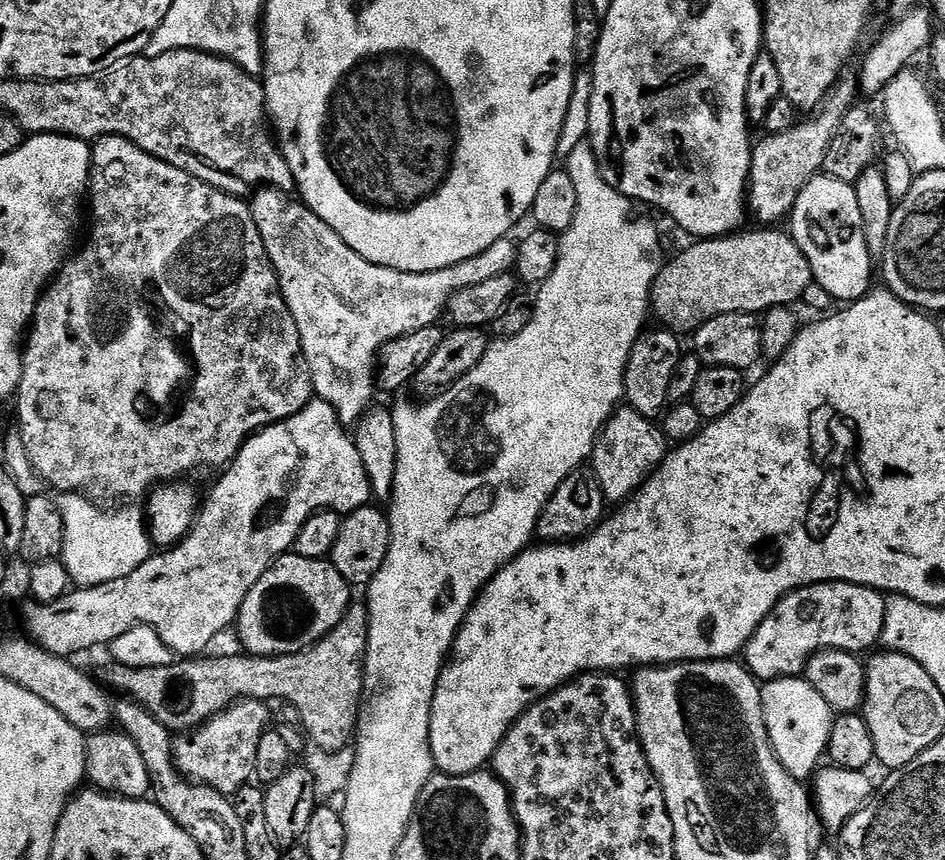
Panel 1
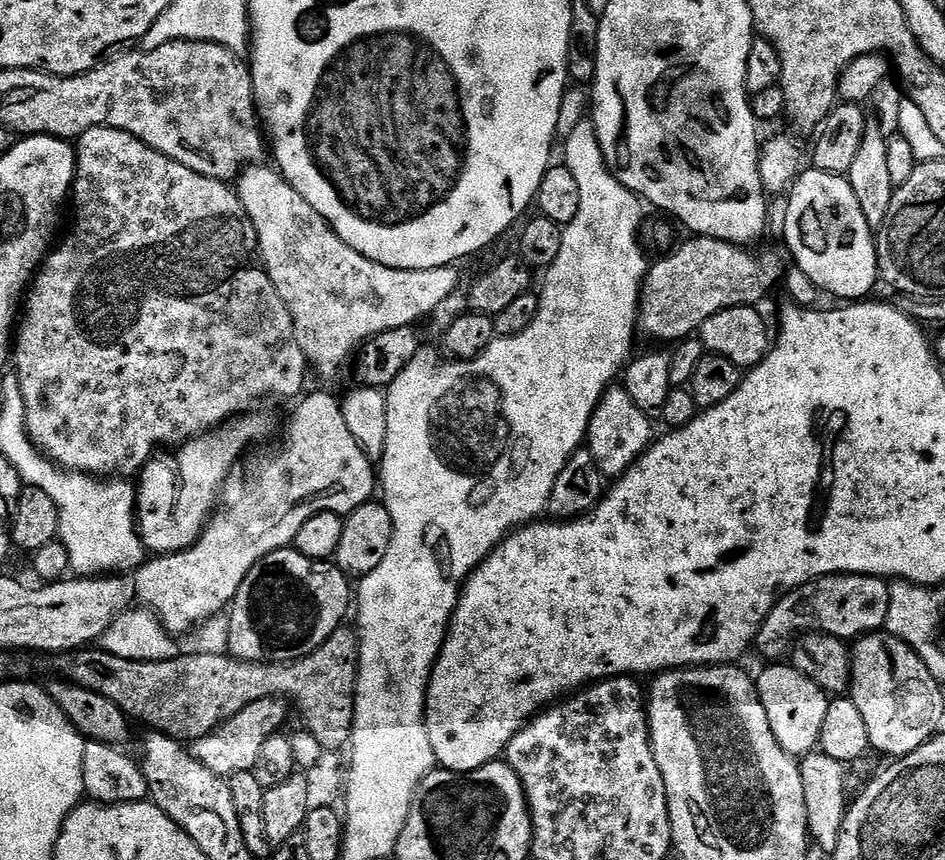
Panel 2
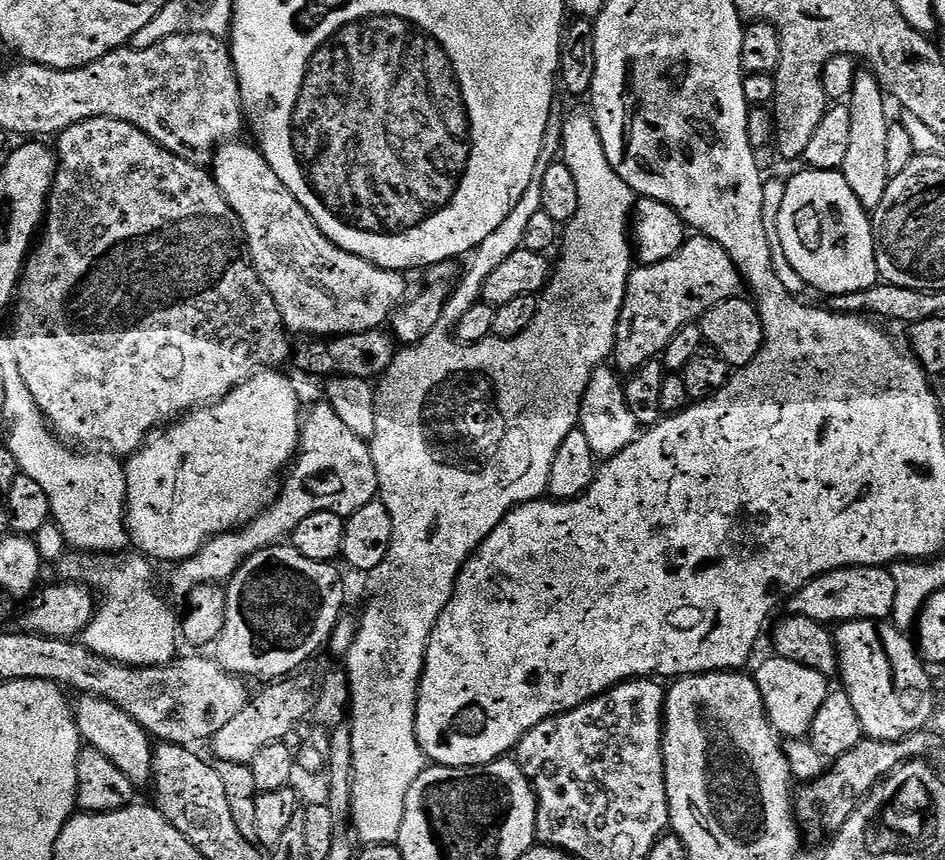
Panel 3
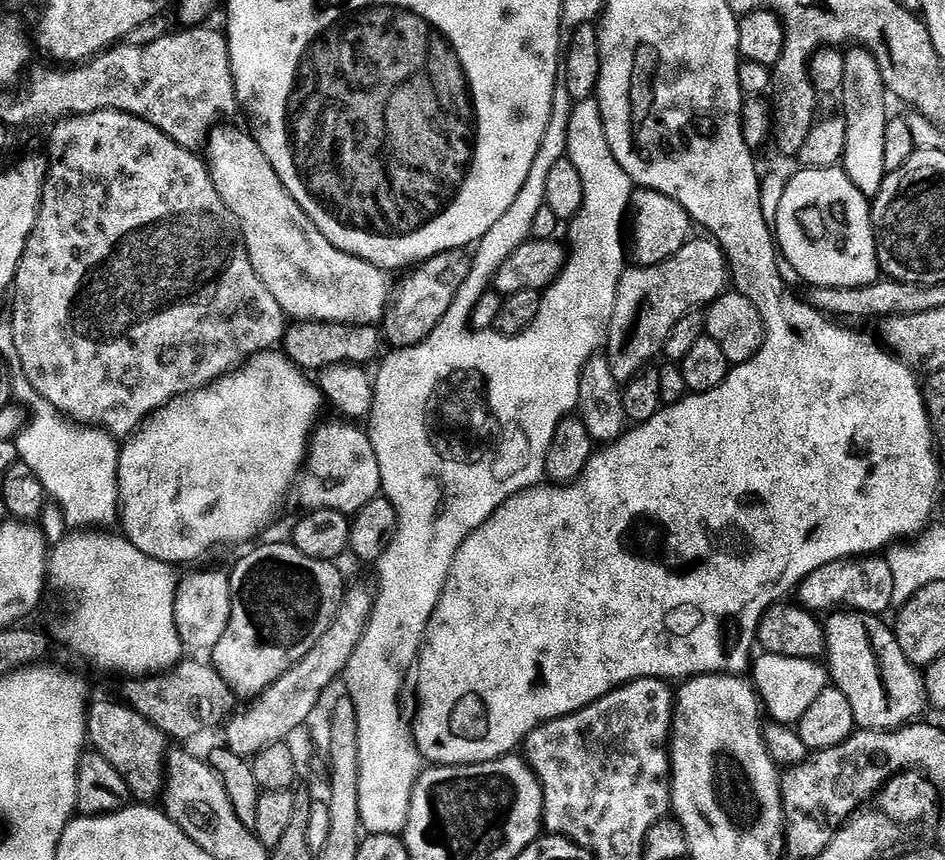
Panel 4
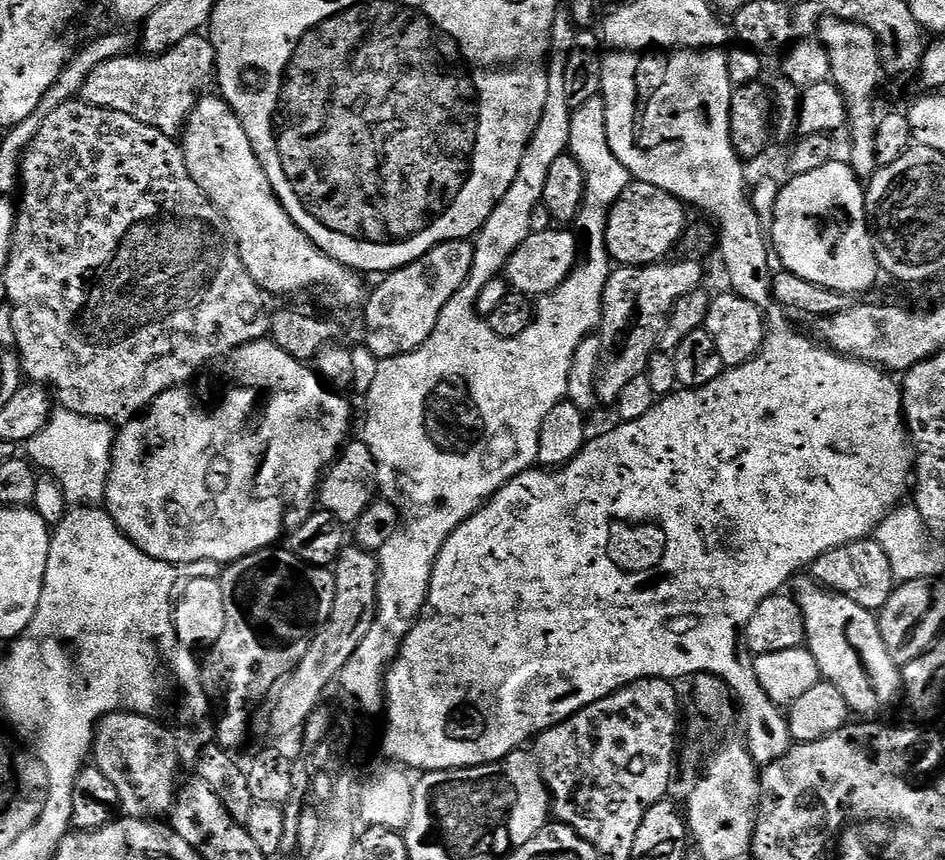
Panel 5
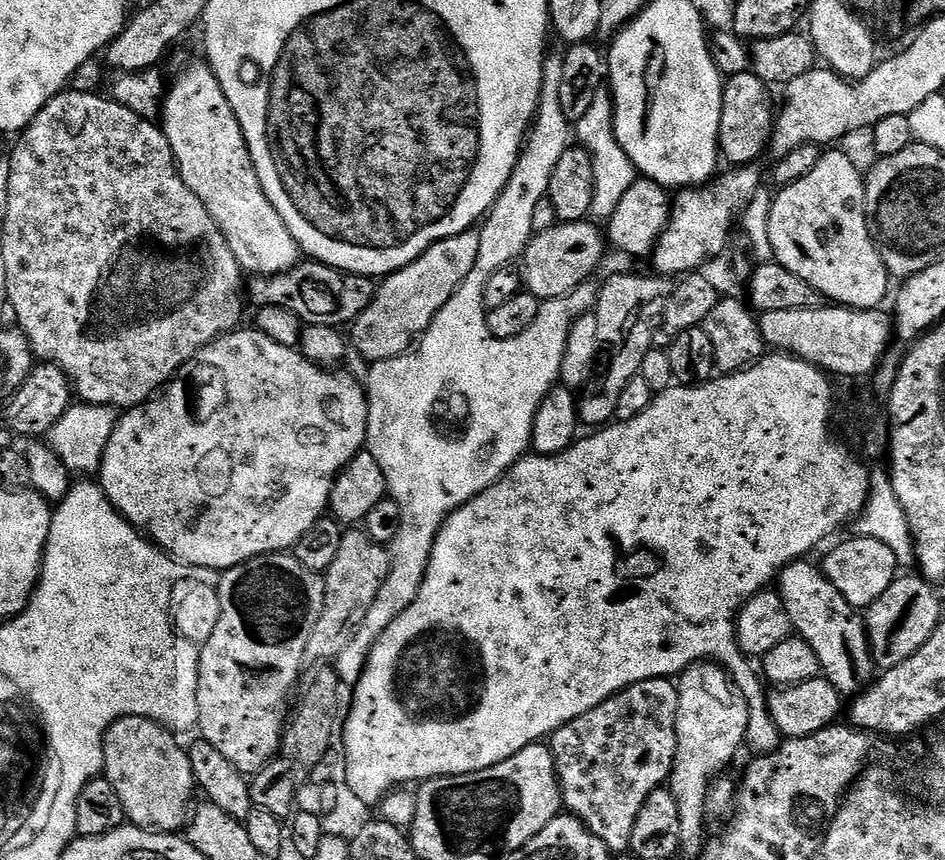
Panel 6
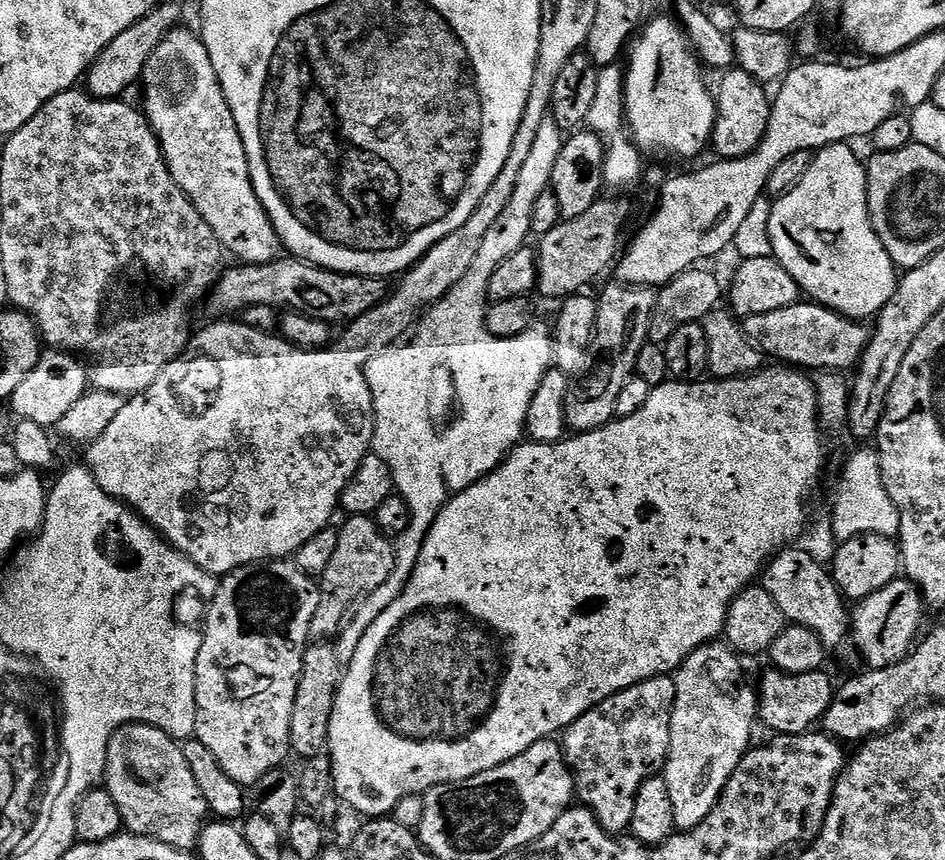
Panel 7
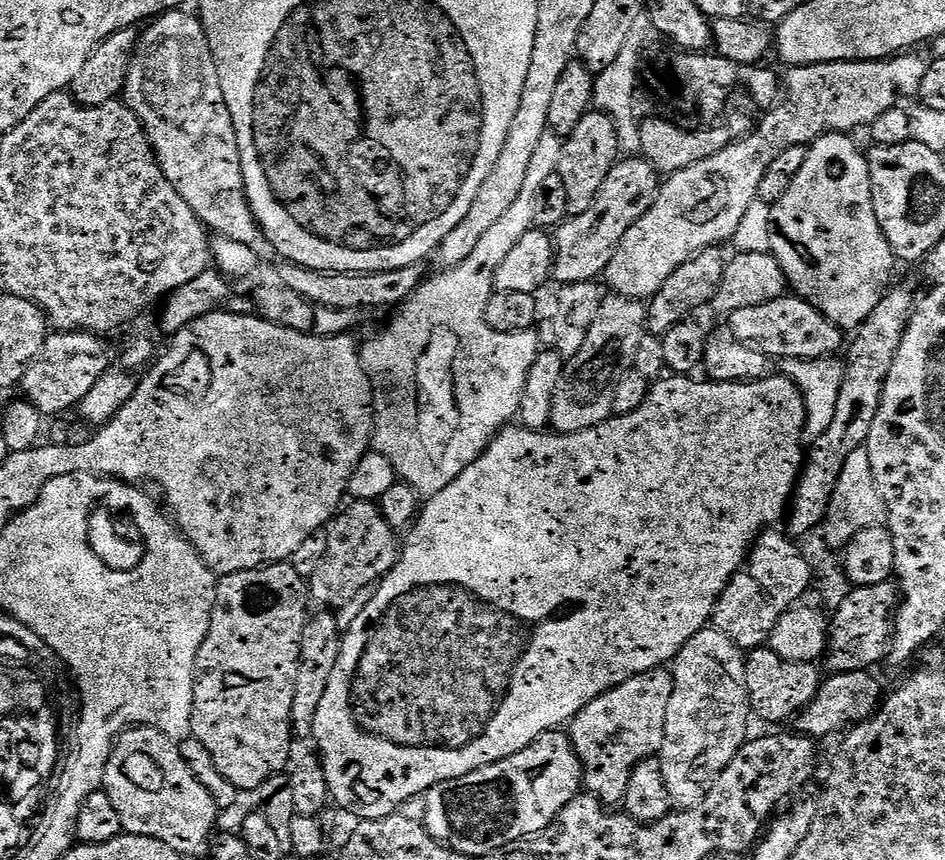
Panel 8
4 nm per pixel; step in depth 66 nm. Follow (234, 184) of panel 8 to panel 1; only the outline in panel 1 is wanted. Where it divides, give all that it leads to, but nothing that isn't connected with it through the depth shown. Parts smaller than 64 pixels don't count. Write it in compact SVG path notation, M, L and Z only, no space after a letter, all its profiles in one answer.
M261 187L250 200L254 226L258 226L258 234L262 234L262 242L266 246L266 254L274 266L276 277L280 283L280 293L294 318L294 322L298 326L298 334L302 338L302 350L308 363L315 395L321 400L330 402L330 406L334 406L341 424L352 426L364 417L365 412L369 408L373 407L374 400L372 400L372 395L377 395L378 392L377 363L382 346L394 338L402 338L402 334L410 334L414 330L433 327L437 323L436 319L445 315L450 298L458 290L462 290L466 286L478 286L482 282L488 281L489 278L509 275L516 267L517 241L515 239L512 240L512 238L499 240L494 242L494 246L490 246L490 250L482 250L482 254L474 254L474 258L466 258L466 262L458 262L454 266L443 268L442 270L434 270L433 272L399 272L398 270L390 270L381 264L366 262L366 258L362 258L357 252L350 250L350 246L346 246L346 242L342 238L338 238L338 234L334 230L330 230L330 226L326 226L326 222L322 222L322 218L318 218L318 214L310 211L299 199L293 198L291 200L292 198L289 193L282 192L279 188Z

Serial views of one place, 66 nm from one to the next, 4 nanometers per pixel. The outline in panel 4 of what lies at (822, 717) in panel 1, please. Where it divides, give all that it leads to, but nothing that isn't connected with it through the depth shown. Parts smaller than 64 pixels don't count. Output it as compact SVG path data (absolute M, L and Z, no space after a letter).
M764 652L755 657L750 668L750 680L765 713L777 724L799 725L802 714L818 699L818 694L830 686L830 673L823 663L806 658L782 658L782 654Z

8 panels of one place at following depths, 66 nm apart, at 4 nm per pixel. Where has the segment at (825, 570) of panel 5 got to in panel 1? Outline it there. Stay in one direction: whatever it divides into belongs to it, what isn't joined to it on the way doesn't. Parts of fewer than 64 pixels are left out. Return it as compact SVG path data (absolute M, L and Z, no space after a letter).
M841 580L807 584L805 588L788 592L776 603L774 610L766 614L756 633L746 642L742 660L760 682L800 676L808 665L808 659L823 648L857 654L875 649L881 643L885 622L886 596L876 588Z

